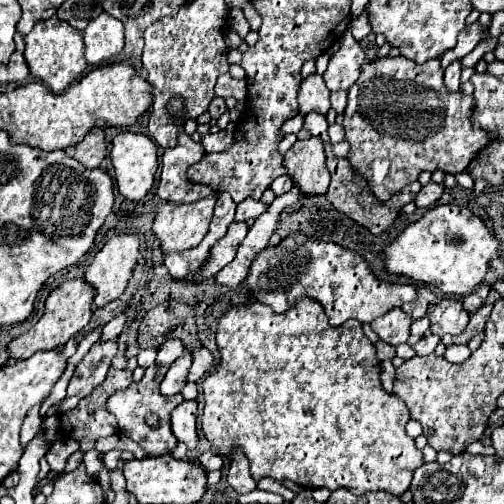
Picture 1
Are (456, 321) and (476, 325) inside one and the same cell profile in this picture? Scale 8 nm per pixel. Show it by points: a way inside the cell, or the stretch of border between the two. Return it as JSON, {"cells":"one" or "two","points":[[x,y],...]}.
{"cells":"two","points":[[441,338],[443,336],[460,335],[460,333],[462,333],[462,331],[464,331],[464,329],[466,329],[466,327],[468,326],[471,314]]}

